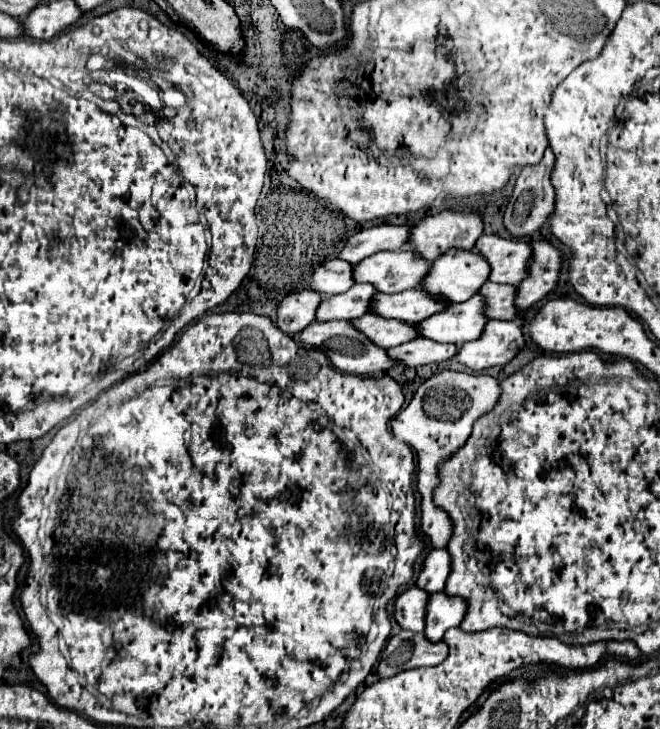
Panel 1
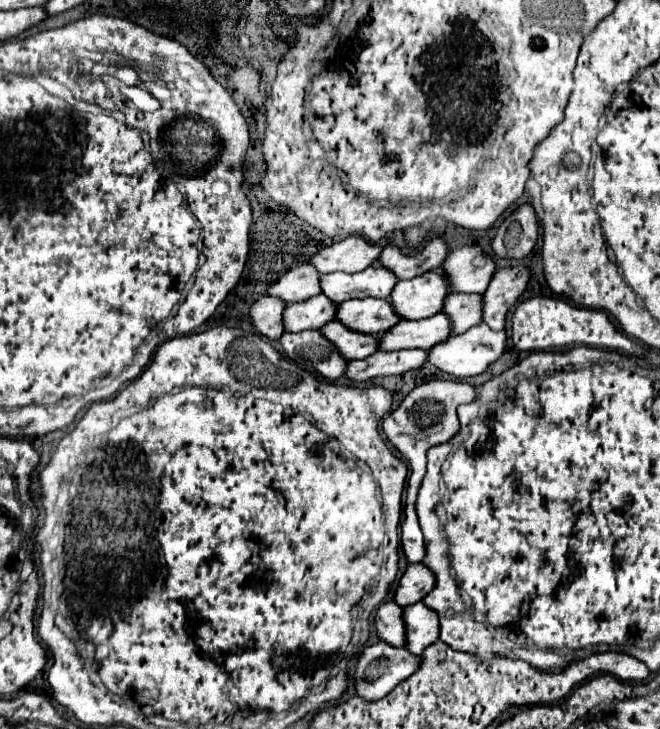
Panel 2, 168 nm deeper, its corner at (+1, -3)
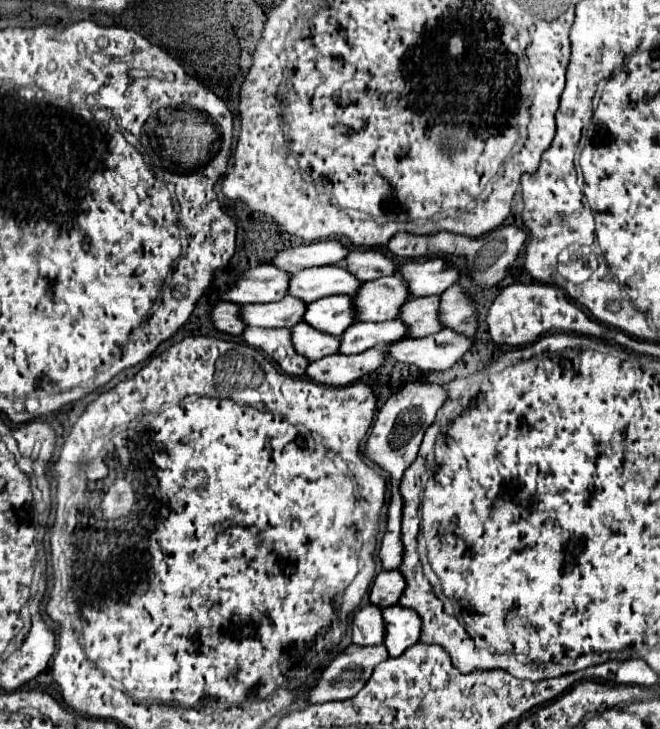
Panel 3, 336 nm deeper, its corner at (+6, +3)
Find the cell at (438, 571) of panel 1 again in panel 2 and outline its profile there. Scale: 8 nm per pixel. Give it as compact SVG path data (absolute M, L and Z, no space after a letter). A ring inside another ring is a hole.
M408 564L404 576L396 586L394 602L402 608L416 604L434 588L434 582L434 574L424 564Z

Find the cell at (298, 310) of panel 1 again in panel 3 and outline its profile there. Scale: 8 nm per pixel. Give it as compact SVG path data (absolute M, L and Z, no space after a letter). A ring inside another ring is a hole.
M235 302L215 304L215 308L211 312L211 318L213 318L215 328L225 332L225 334L241 336L243 330L247 328L247 324L241 320L241 306L237 306Z

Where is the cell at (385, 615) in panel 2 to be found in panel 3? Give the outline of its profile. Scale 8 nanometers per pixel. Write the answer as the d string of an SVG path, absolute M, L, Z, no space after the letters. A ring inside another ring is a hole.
M367 604L353 618L353 642L359 646L383 644L385 640L385 620L381 616L381 608Z

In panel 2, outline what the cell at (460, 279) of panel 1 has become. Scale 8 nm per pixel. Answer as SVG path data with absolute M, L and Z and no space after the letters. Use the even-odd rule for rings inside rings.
M426 272L412 280L400 280L390 294L390 304L402 320L420 320L438 314L448 294L450 288L442 272Z

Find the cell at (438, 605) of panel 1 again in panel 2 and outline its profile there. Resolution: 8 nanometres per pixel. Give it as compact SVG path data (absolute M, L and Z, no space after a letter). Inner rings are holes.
M422 602L410 604L402 612L402 620L406 620L406 650L420 656L424 648L434 644L440 634L438 614L430 612Z

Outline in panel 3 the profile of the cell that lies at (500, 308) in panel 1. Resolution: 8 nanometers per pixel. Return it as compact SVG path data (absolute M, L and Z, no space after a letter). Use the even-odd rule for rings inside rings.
M423 296L411 298L401 310L401 318L409 322L409 336L429 336L443 330L443 322L439 320L439 302L441 296Z

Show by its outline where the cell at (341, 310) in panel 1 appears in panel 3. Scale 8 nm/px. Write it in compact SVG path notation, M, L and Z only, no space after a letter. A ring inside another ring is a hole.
M285 296L279 302L243 306L241 318L247 322L247 326L291 328L297 322L303 322L305 310L307 310L307 302L301 302L301 298Z

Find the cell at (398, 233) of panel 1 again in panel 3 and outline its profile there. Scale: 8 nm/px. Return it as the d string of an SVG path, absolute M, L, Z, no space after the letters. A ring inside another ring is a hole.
M319 240L307 246L287 248L285 252L277 254L273 264L289 274L295 274L305 268L325 266L325 264L339 264L347 258L349 248L341 240Z

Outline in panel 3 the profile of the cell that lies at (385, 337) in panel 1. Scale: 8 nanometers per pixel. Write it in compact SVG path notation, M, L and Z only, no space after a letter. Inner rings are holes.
M299 322L297 326L293 326L291 336L293 336L295 350L299 354L305 354L305 358L309 358L309 360L319 360L319 358L337 354L339 346L341 346L341 338L323 334L319 330L315 330L313 326L309 326L307 322Z

